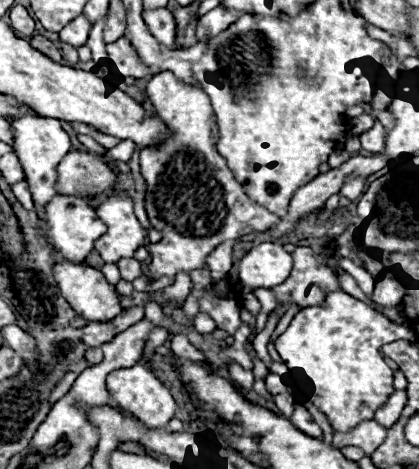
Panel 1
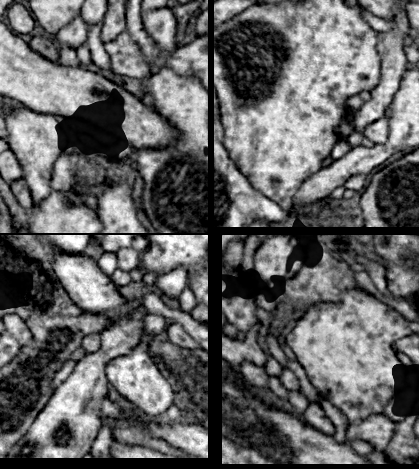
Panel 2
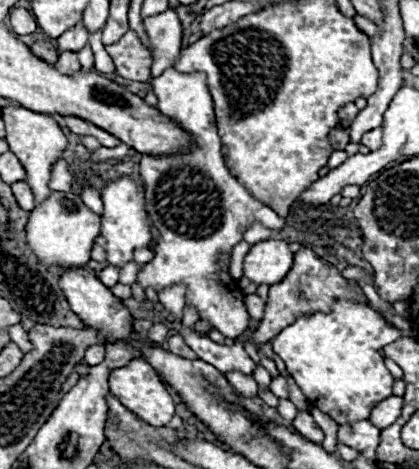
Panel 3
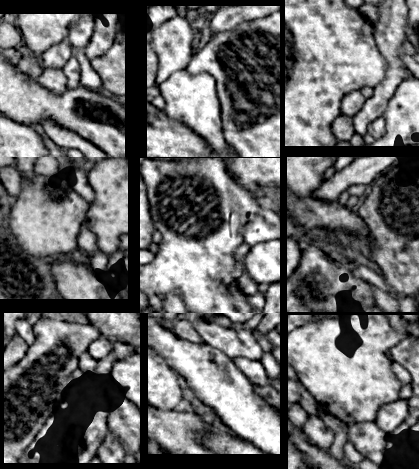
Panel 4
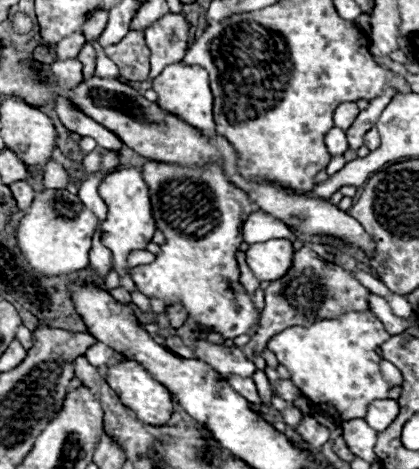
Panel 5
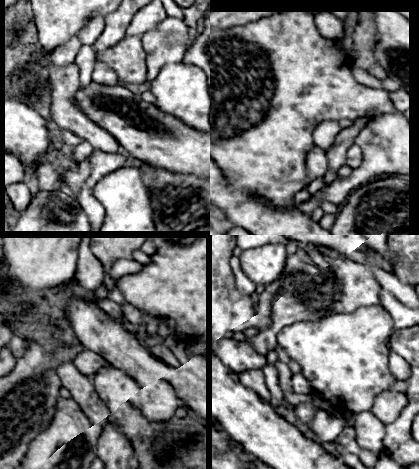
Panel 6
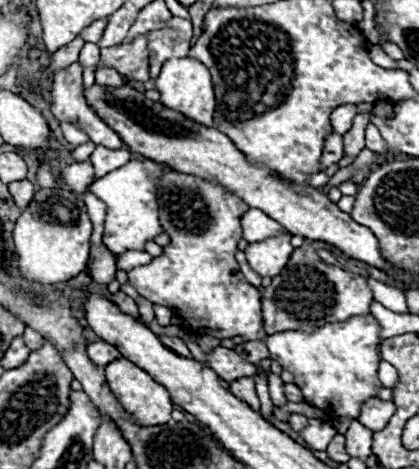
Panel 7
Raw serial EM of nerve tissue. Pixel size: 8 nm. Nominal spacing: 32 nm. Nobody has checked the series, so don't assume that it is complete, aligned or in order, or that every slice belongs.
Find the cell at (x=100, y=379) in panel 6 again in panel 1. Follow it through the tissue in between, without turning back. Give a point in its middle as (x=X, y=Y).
(x=138, y=390)

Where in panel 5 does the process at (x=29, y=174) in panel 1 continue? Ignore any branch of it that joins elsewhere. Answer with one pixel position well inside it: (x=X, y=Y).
(x=28, y=131)

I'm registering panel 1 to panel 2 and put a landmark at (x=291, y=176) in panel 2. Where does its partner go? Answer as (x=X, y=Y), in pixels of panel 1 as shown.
(x=287, y=184)

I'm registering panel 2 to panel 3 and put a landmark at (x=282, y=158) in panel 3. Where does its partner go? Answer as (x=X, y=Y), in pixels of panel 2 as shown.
(x=286, y=150)

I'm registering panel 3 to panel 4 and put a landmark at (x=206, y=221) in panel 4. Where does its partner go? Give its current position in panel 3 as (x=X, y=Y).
(x=206, y=220)

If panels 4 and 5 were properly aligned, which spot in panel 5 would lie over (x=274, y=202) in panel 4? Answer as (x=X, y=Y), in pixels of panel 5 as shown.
(x=274, y=201)

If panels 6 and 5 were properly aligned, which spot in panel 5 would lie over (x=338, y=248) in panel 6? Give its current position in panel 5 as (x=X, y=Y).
(x=344, y=242)

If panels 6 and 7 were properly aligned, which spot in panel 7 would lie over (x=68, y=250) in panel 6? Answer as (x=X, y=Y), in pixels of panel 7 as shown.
(x=80, y=241)

